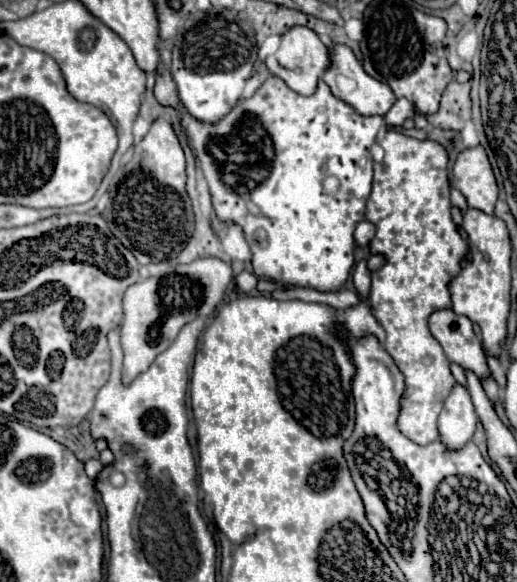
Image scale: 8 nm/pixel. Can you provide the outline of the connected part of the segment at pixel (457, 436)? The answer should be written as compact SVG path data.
M456 385L448 399L444 401L442 413L438 417L438 433L440 443L450 451L462 449L476 431L478 417L474 413L474 405L466 387Z

